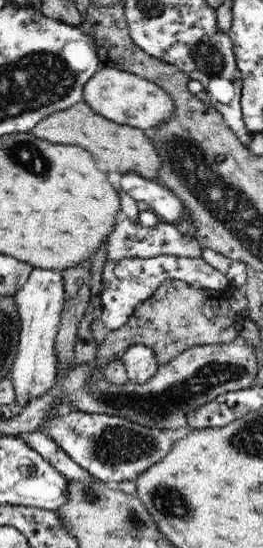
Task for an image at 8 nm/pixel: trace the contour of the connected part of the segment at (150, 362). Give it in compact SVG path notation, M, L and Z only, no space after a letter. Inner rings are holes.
M143 344L132 345L122 355L122 362L127 368L129 380L135 383L145 383L158 368L155 352Z

